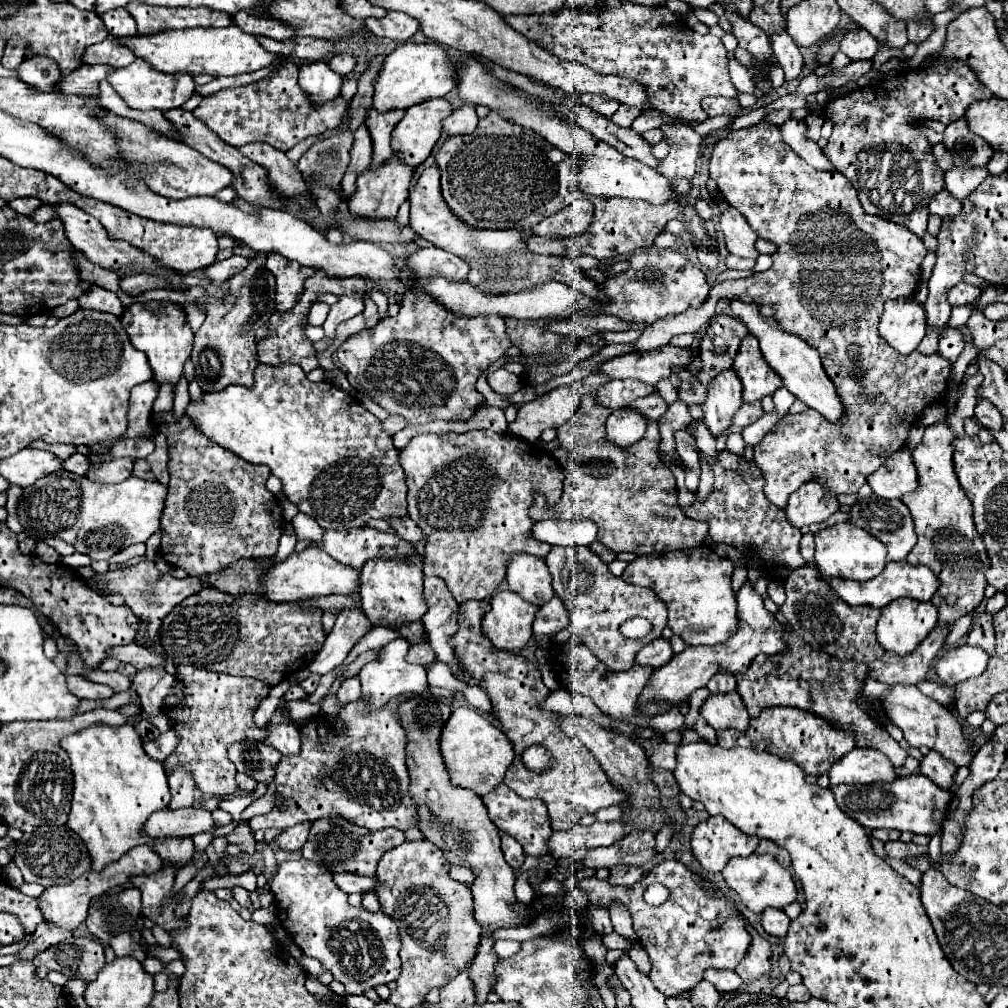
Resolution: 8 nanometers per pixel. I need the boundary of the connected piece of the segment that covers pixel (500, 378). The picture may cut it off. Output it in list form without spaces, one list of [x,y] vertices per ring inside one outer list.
[[[506,369],[494,371],[488,377],[488,383],[496,393],[502,393],[502,395],[512,395],[512,393],[516,393],[520,389],[520,377],[506,371]]]

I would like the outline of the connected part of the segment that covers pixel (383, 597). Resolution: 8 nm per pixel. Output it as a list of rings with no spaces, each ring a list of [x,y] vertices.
[[[410,557],[410,559],[372,559],[366,563],[366,567],[360,571],[362,587],[362,607],[366,617],[374,627],[382,625],[386,629],[396,629],[402,625],[410,625],[414,621],[420,621],[426,613],[426,601],[422,595],[422,559]]]

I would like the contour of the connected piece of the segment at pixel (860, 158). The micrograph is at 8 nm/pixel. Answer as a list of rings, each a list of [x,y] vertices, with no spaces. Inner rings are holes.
[[[938,59],[932,67],[926,69],[914,69],[906,73],[898,73],[894,77],[880,79],[874,85],[858,87],[856,91],[850,91],[846,95],[836,95],[832,101],[824,107],[824,117],[832,121],[832,135],[828,139],[828,145],[824,147],[824,155],[830,159],[830,163],[848,177],[850,183],[854,183],[854,189],[858,191],[858,199],[862,207],[868,213],[880,215],[884,219],[892,219],[896,223],[902,223],[916,235],[924,235],[926,221],[928,221],[928,199],[942,191],[944,187],[944,171],[936,165],[932,155],[930,141],[918,131],[920,125],[926,121],[942,121],[952,123],[960,119],[968,105],[980,99],[990,99],[992,93],[988,87],[984,87],[978,77],[962,63],[962,59]],[[970,83],[970,89],[960,85]],[[922,99],[930,101],[930,107],[922,107]]]

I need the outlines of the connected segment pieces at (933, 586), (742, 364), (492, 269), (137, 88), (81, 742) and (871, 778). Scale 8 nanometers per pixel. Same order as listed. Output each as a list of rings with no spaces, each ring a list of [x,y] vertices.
[[[898,561],[898,563],[888,563],[886,571],[878,579],[870,579],[866,583],[854,583],[848,579],[830,579],[830,585],[834,587],[834,593],[838,593],[840,599],[850,603],[852,607],[870,605],[870,607],[882,609],[900,597],[908,597],[908,599],[916,599],[916,601],[930,601],[932,595],[938,591],[940,581],[928,567],[914,567],[906,561]]]
[[[752,335],[742,341],[734,361],[734,371],[742,383],[744,403],[762,401],[766,395],[774,395],[774,391],[782,387],[782,381],[778,375],[774,375],[774,371],[770,371],[766,359],[760,353],[758,341]]]
[[[436,165],[426,167],[414,187],[410,191],[410,227],[434,243],[440,249],[446,249],[468,263],[470,273],[466,281],[478,287],[486,295],[504,295],[504,293],[520,293],[532,289],[536,285],[548,281],[560,281],[568,287],[580,291],[580,295],[590,295],[592,299],[606,299],[600,289],[588,275],[568,257],[562,255],[536,255],[526,249],[526,231],[522,229],[478,229],[470,227],[462,219],[458,219],[450,207],[446,205],[440,191],[440,171]]]
[[[136,59],[132,65],[122,67],[122,69],[114,69],[114,73],[108,75],[108,83],[116,89],[116,93],[128,103],[128,107],[132,109],[158,109],[158,111],[168,111],[174,107],[182,107],[186,103],[186,99],[190,99],[190,95],[194,93],[194,79],[186,73],[158,73],[152,67],[148,67],[146,61]]]
[[[96,723],[80,733],[74,733],[62,739],[62,747],[68,751],[72,761],[72,775],[74,775],[74,797],[72,797],[72,811],[68,815],[68,827],[86,843],[92,869],[102,871],[106,865],[118,861],[124,853],[132,847],[150,843],[150,837],[144,835],[144,823],[148,817],[160,809],[166,809],[170,803],[170,789],[166,783],[166,773],[162,763],[148,757],[142,749],[142,739],[132,725],[110,727]]]
[[[854,747],[848,755],[842,757],[842,761],[834,763],[828,777],[830,777],[830,785],[834,787],[840,783],[846,785],[868,785],[878,781],[890,783],[898,775],[894,765],[880,751]]]

